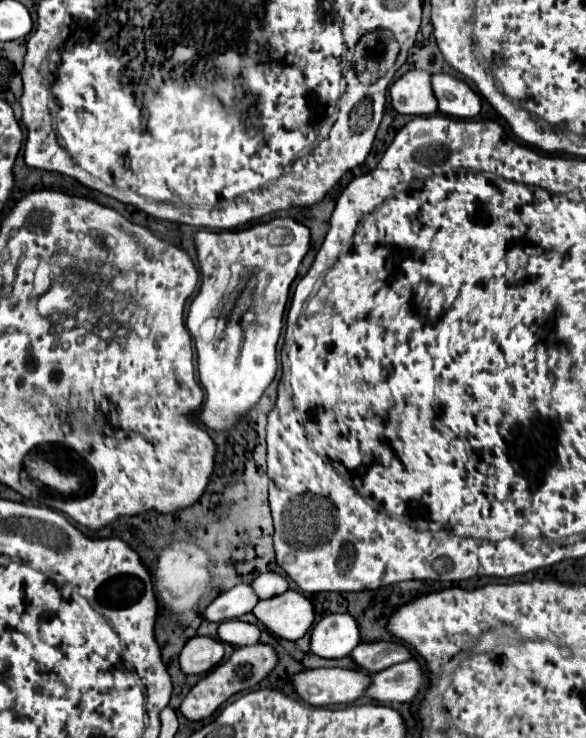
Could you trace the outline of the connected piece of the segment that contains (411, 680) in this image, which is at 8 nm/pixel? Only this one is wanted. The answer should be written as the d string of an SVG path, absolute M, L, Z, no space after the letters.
M412 658L374 674L366 696L378 702L410 702L426 686L426 674L422 672L420 662Z

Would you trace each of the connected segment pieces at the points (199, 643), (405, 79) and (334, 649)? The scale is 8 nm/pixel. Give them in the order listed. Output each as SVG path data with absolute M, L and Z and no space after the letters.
M194 636L186 642L180 654L184 674L206 674L224 660L224 644L218 638Z
M408 70L390 88L392 106L400 114L422 116L438 112L438 100L432 92L432 74L426 70Z
M350 614L324 616L312 630L310 648L322 658L344 658L360 644L360 628Z

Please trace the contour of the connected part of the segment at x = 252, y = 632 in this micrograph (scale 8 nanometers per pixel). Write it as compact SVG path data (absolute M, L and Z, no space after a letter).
M224 620L218 628L218 638L226 644L234 646L250 646L260 638L260 628L256 624L248 624L242 620Z

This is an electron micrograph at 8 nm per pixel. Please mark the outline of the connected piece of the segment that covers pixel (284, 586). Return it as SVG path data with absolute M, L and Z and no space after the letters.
M266 572L266 574L260 574L256 580L254 580L254 590L258 592L260 600L264 598L272 598L276 594L282 594L288 590L288 580L276 572Z

